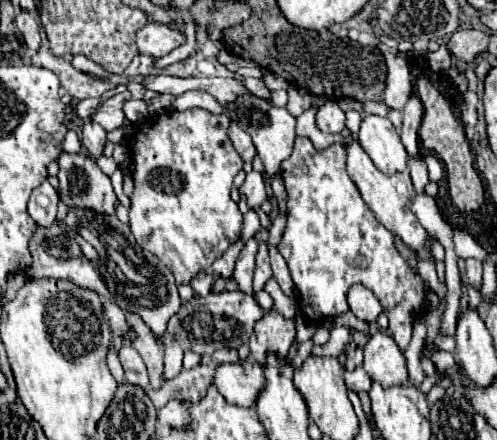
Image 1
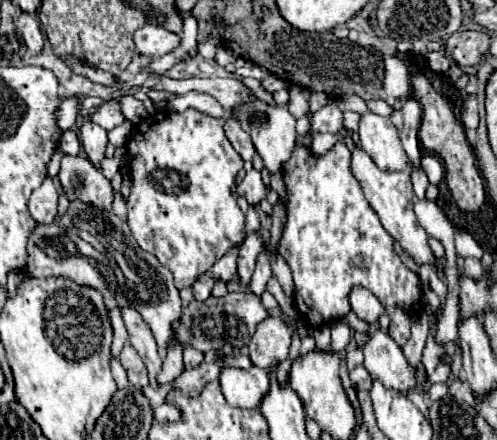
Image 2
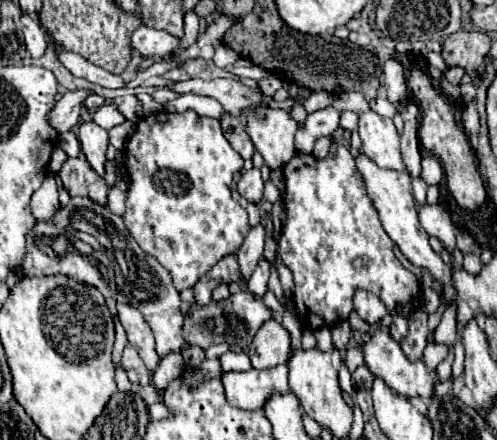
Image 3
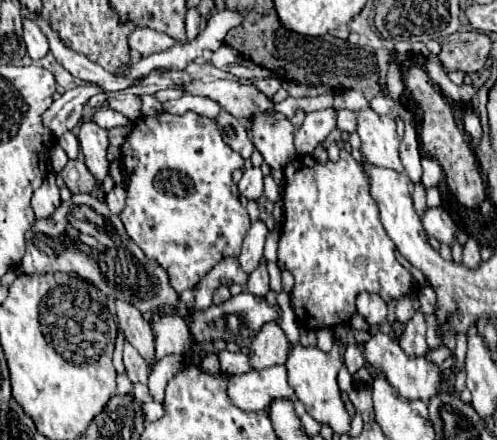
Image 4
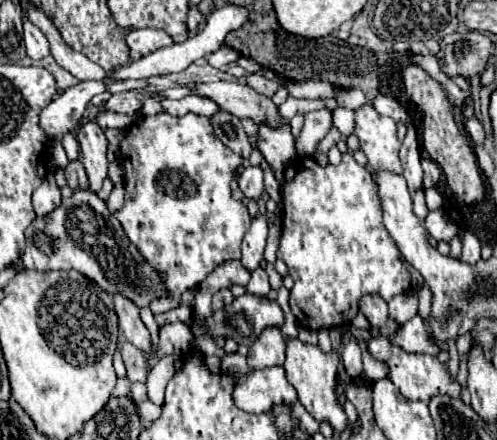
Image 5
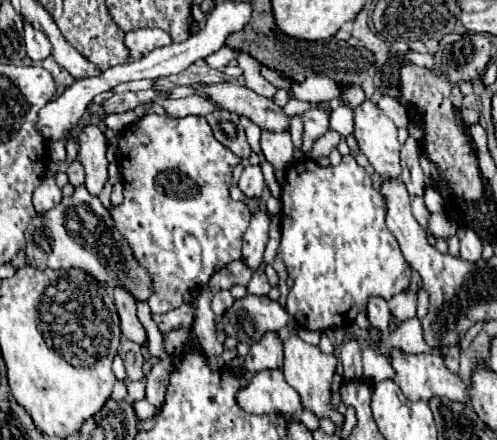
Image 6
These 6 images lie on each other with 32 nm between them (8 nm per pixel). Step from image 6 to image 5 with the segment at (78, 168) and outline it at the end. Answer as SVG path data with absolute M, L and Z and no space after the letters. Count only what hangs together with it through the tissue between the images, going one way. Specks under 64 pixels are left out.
M80 160L68 162L68 166L64 168L64 176L66 176L66 182L72 190L90 190L88 188L88 176L86 176L84 164Z

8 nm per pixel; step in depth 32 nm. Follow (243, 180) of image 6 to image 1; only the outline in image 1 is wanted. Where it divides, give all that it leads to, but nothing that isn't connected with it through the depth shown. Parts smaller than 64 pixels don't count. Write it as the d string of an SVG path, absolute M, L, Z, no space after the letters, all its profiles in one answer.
M252 170L252 172L246 176L246 182L244 182L242 188L240 188L240 196L246 200L248 208L260 210L262 202L266 200L266 186L264 186L262 174L258 174L258 172Z

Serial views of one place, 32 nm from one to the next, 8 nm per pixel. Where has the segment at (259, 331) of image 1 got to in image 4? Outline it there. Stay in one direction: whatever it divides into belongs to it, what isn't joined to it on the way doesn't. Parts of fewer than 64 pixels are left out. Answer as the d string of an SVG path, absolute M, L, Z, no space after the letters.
M264 324L264 328L256 334L256 340L250 346L250 366L254 370L262 370L284 364L288 358L288 348L290 342L280 324Z

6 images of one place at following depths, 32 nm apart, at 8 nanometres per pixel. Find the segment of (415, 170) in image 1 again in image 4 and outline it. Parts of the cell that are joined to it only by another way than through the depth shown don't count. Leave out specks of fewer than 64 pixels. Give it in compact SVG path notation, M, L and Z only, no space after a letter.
M414 184L414 190L412 190L412 198L414 198L414 208L418 214L422 214L426 210L426 188L424 184Z

